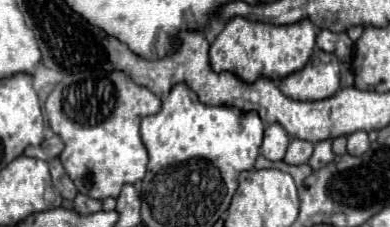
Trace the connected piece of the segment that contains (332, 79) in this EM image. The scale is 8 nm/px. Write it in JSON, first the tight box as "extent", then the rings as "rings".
{"extent":[279,49,339,101],"rings":[[[321,49],[313,51],[309,63],[279,81],[279,89],[289,99],[317,101],[335,95],[339,89],[339,59]]]}

